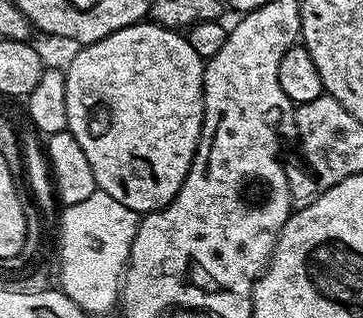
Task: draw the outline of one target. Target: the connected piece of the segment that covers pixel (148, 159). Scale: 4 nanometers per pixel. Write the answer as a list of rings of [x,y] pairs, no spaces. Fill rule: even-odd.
[[[139,23],[129,25],[104,39],[91,45],[81,46],[78,54],[71,59],[70,65],[65,66],[66,94],[68,95],[68,132],[80,143],[84,155],[88,155],[88,163],[92,163],[92,175],[96,175],[96,183],[101,192],[112,195],[116,203],[124,203],[134,213],[145,215],[163,209],[180,191],[188,171],[192,167],[192,159],[196,155],[196,147],[202,130],[202,116],[204,115],[204,95],[202,94],[202,75],[204,72],[204,57],[194,50],[190,41],[185,41],[183,34],[177,29],[166,29],[162,25],[153,23]]]

